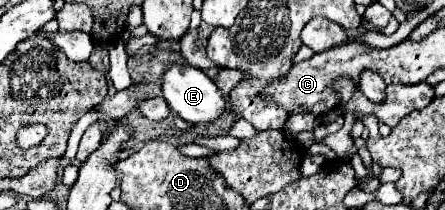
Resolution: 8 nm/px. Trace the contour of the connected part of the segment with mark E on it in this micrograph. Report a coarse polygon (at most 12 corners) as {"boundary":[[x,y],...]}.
{"boundary":[[173,63],[161,93],[191,125],[227,109],[223,93],[199,67]]}

